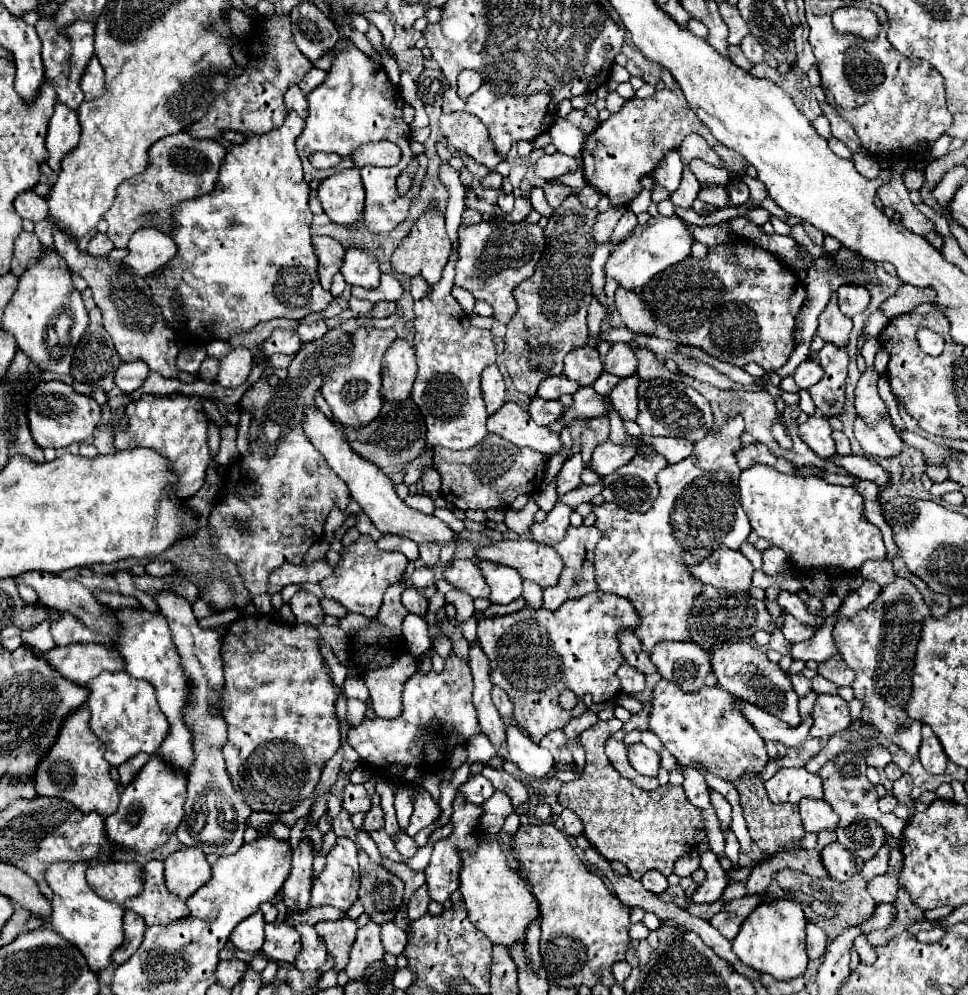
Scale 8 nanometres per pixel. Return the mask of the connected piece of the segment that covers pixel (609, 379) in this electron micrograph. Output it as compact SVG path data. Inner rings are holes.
M601 373L601 377L593 383L593 389L599 393L599 395L607 395L617 383L619 383L621 379L619 377L615 377L615 375L609 375L609 373Z

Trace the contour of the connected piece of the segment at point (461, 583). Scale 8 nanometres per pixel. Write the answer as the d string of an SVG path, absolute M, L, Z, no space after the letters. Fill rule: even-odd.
M453 559L443 573L443 579L453 587L467 591L473 599L489 597L489 585L475 561L469 559Z

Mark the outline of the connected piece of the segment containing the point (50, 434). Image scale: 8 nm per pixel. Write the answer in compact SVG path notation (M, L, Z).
M43 381L37 383L27 395L27 417L31 435L41 449L61 449L73 443L83 443L93 435L95 427L101 421L101 407L97 405L97 401L79 395L71 385L63 381Z

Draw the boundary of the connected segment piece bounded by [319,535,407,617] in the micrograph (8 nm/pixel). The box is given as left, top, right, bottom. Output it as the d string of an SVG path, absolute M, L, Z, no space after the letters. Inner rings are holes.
M361 535L351 547L343 549L343 557L337 563L335 575L321 581L325 597L331 597L343 603L351 613L361 613L365 617L375 617L379 613L383 593L389 585L397 583L407 569L407 557L403 553L387 553L375 547L375 541L367 535Z

